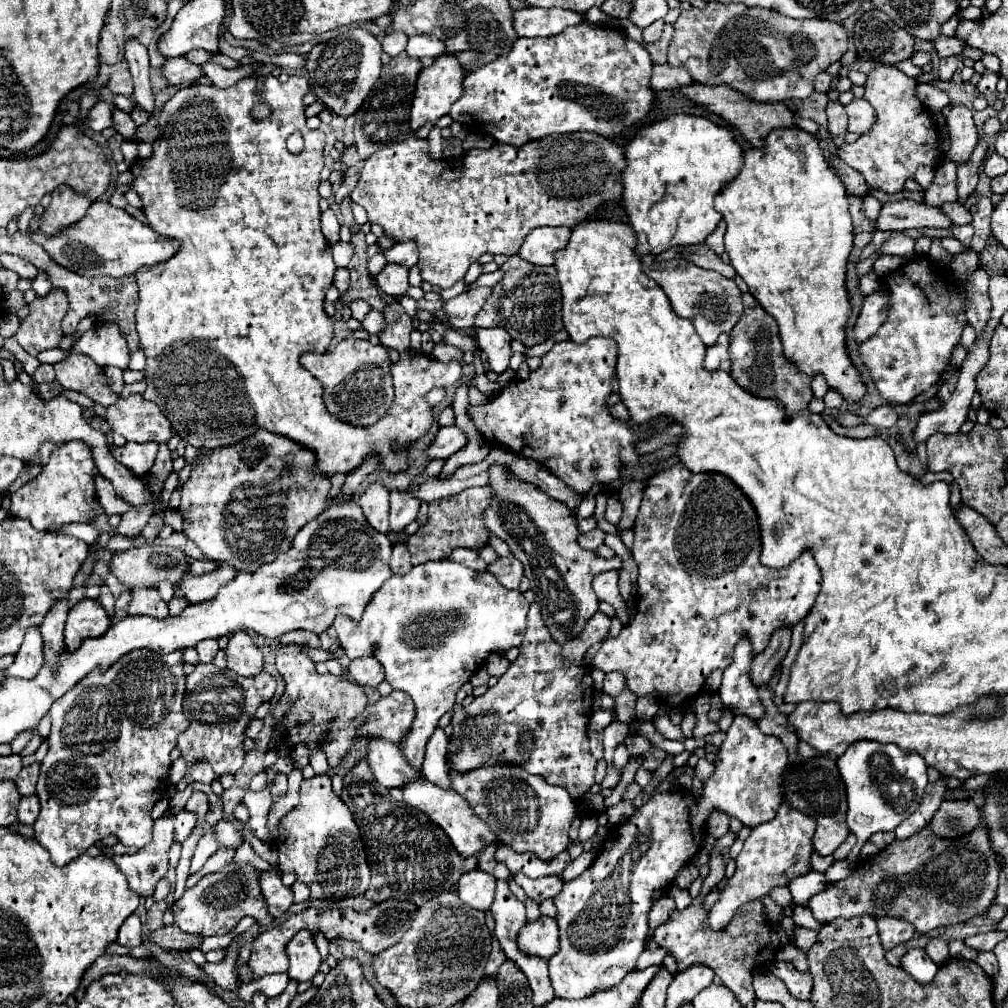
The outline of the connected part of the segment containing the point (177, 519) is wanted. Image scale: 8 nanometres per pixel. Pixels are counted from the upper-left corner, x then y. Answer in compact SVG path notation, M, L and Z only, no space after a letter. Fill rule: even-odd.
M167 509L165 511L165 523L171 525L177 533L181 533L181 527L183 527L183 519L181 519L181 513L179 511L173 511L173 509Z

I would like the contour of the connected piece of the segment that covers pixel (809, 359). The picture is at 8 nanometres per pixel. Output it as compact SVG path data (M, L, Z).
M795 127L777 129L765 139L765 147L749 149L737 179L715 199L717 211L727 223L725 251L737 275L747 283L749 293L777 321L783 355L809 377L823 375L831 389L841 393L847 403L861 403L867 387L851 363L845 341L845 327L851 315L845 285L847 261L853 247L853 227L849 201L843 183L825 163L817 139Z

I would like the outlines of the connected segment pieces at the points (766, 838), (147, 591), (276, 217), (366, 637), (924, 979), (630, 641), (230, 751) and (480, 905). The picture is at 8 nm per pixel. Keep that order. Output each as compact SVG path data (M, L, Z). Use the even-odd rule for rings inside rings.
M783 803L773 821L763 823L761 827L751 829L749 839L743 845L743 851L735 859L737 871L721 889L719 901L709 911L711 929L719 931L729 925L735 911L755 899L761 899L771 893L773 887L787 887L795 877L801 877L811 871L811 855L813 855L813 835L817 829L817 821L803 811Z
M155 587L133 589L129 613L131 615L149 615L149 617L155 617L155 619L165 619L165 615L169 615L167 603L159 597Z
M269 75L265 79L263 85L259 85L253 77L245 77L239 83L231 85L229 89L217 89L213 85L191 85L185 87L181 91L177 91L161 109L159 113L159 127L161 127L161 135L159 139L153 143L153 157L149 159L137 159L131 165L131 171L137 175L137 179L133 181L133 189L139 193L139 197L143 199L143 211L147 215L149 225L161 233L161 235L169 235L181 241L181 251L177 251L177 255L173 255L173 259L169 259L169 263L161 263L161 267L153 267L153 271L141 271L141 275L137 275L137 283L139 283L139 305L137 305L137 333L139 333L139 349L145 353L147 365L143 369L145 373L145 383L147 389L143 393L143 397L147 401L153 401L161 413L171 421L175 433L187 441L189 445L201 449L217 449L217 447L229 447L235 445L251 435L255 435L257 429L267 429L271 433L283 435L295 443L299 443L303 449L313 451L315 453L315 461L317 461L317 471L321 471L321 475L333 477L335 473L349 473L355 471L367 457L377 455L381 467L387 473L399 473L399 471L407 471L411 461L407 457L407 449L411 447L413 441L417 441L419 437L423 437L429 427L433 425L433 407L427 403L425 395L433 389L433 387L451 387L461 379L461 363L459 361L449 361L449 363L441 363L433 357L423 355L421 351L405 351L399 355L399 361L391 363L391 375L393 375L393 385L395 385L395 401L391 411L387 411L387 415L377 423L377 425L369 425L369 427L355 427L349 423L343 423L339 419L335 419L325 403L323 403L323 387L317 379L313 379L313 375L309 375L309 371L305 371L299 363L299 357L303 353L325 353L331 339L333 339L333 321L325 315L323 311L323 301L325 301L325 293L327 289L333 285L333 277L335 277L335 263L331 257L331 245L329 241L323 237L321 233L321 211L319 211L319 173L323 169L323 147L325 147L325 133L323 131L311 131L307 129L305 123L305 105L303 105L303 95L309 91L309 81L303 75L291 75L287 83L281 83L277 77ZM257 103L267 103L271 105L273 113L271 117L263 119L263 121L255 121L251 117L251 109ZM299 129L303 133L305 139L305 149L299 155L293 155L287 151L285 141L287 137Z
M439 559L421 563L407 575L393 575L377 591L359 623L337 617L333 627L349 659L375 657L385 667L389 685L413 697L417 717L399 749L413 767L421 769L425 745L439 719L453 709L459 687L485 663L487 655L521 645L527 611L529 601L523 593L505 589L489 571L473 571Z
M911 949L911 951L907 951L905 959L901 961L901 969L905 969L909 975L913 975L913 979L917 979L919 983L929 983L929 981L933 981L939 965L935 965L929 959L925 949Z
M681 463L655 473L643 491L633 533L633 559L639 567L637 611L619 637L603 641L591 665L603 673L623 673L635 697L655 695L671 707L681 707L681 703L699 695L709 673L729 667L739 639L747 637L751 641L753 657L763 653L775 629L793 629L805 619L821 589L821 571L817 571L817 563L813 563L809 551L793 561L789 569L773 571L761 567L757 515L745 495L737 491L737 485L723 475L689 475Z
M199 663L195 671L187 677L187 691L185 691L185 703L183 711L191 719L191 727L179 735L177 747L183 751L183 759L187 761L187 775L185 779L189 781L191 789L191 769L195 761L207 759L213 765L213 771L217 775L223 773L235 773L241 769L245 751L243 751L243 741L245 741L245 727L255 719L255 711L259 709L261 703L267 703L275 695L277 681L269 673L257 675L257 679L233 675L233 671L217 671L213 663L203 665Z
M481 869L469 871L461 875L457 883L457 895L469 907L479 911L489 911L495 895L495 877Z

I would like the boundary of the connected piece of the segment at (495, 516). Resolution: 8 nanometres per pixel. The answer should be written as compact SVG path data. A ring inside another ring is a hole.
M491 467L489 475L489 485L493 487L495 497L489 511L485 511L485 525L491 533L503 539L513 555L523 563L525 575L531 581L535 601L541 607L545 627L549 629L553 641L567 643L583 631L585 623L599 609L599 599L591 587L593 577L603 571L619 571L622 568L621 557L615 555L607 561L593 551L581 549L577 543L579 529L575 525L575 515L541 489L531 483L521 483L515 475L509 479L509 471L505 467ZM559 583L565 589L559 589Z

